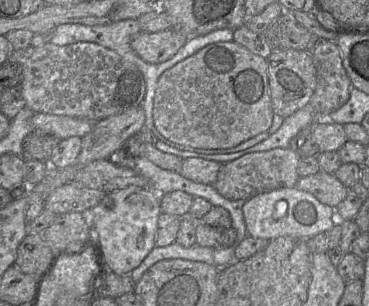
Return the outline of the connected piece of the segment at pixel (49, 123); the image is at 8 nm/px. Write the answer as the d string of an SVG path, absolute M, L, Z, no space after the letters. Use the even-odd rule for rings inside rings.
M35 113L31 119L32 131L41 130L64 140L70 137L84 137L96 122L83 118Z

